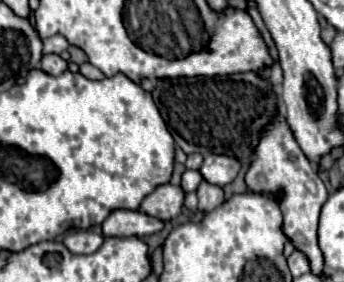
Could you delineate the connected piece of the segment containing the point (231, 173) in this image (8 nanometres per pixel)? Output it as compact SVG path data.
M206 155L204 163L200 167L202 177L218 187L224 187L236 179L240 171L240 163L234 157L226 155Z

